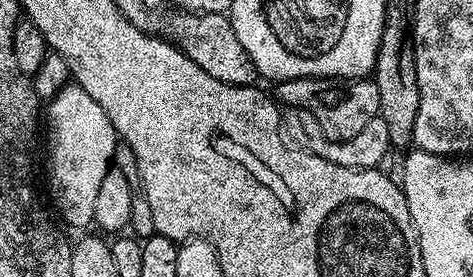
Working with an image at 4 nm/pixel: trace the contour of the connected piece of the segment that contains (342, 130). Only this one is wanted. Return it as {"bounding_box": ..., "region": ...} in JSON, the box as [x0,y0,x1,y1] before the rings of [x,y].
{"bounding_box":[272,77,380,143],"region":[[[296,77],[281,80],[275,87],[278,88],[272,91],[273,98],[282,107],[295,107],[312,113],[312,117],[320,121],[320,129],[324,129],[329,139],[335,139],[338,143],[356,137],[356,133],[360,133],[364,125],[372,121],[372,117],[379,115],[380,89],[370,77],[350,82],[316,77]]]}

